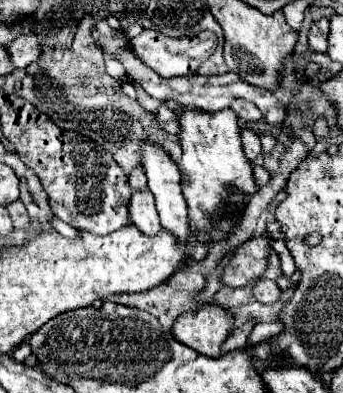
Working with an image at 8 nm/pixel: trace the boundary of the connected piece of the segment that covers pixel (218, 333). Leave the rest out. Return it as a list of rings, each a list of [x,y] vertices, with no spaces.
[[[219,305],[183,313],[173,325],[173,337],[207,357],[219,357],[221,343],[227,339],[233,317]]]

